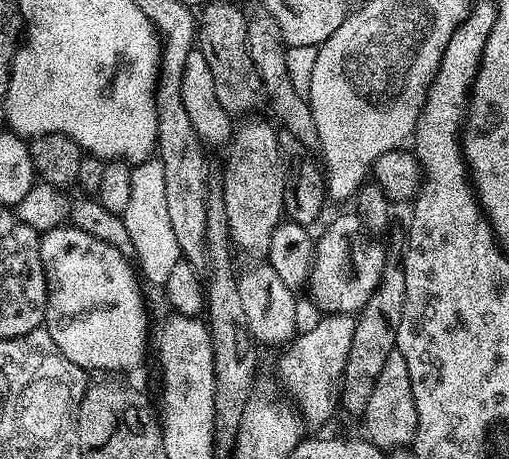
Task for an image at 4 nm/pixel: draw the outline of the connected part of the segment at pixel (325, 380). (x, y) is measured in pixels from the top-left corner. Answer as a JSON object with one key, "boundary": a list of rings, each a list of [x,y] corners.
{"boundary":[[[323,314],[318,318],[308,332],[300,331],[282,349],[283,357],[279,360],[279,376],[295,395],[297,411],[308,429],[325,427],[335,408],[337,412],[337,389],[343,379],[343,367],[349,358],[355,329],[355,316],[351,314]]]}

